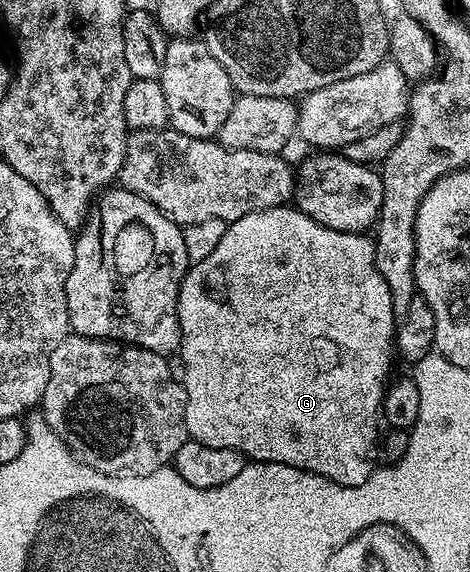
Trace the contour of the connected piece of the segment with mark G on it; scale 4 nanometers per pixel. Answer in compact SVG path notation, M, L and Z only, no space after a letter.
M279 205L233 220L227 226L224 237L220 237L220 245L216 245L204 261L191 266L180 285L178 324L182 330L180 353L186 366L186 433L193 442L220 449L236 449L250 461L279 463L301 471L311 471L345 487L359 487L368 481L379 462L377 459L380 459L378 423L382 394L391 378L390 351L392 355L392 344L396 339L396 312L388 285L374 264L375 240L366 237L357 231L328 229L312 221L312 217L298 210L297 206Z

